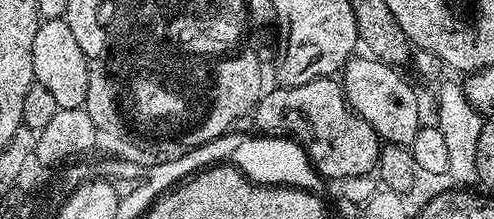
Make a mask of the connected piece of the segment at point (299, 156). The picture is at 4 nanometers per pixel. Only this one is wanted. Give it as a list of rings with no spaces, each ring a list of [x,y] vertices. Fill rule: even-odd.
[[[230,130],[225,135],[206,144],[200,144],[197,149],[183,154],[185,168],[191,168],[196,174],[206,166],[224,162],[226,165],[236,166],[255,184],[301,188],[304,192],[314,194],[324,193],[324,188],[326,191],[326,181],[321,173],[314,168],[313,163],[309,160],[309,155],[305,153],[304,148],[296,140],[268,134],[248,136],[245,132],[237,131],[241,130]]]

